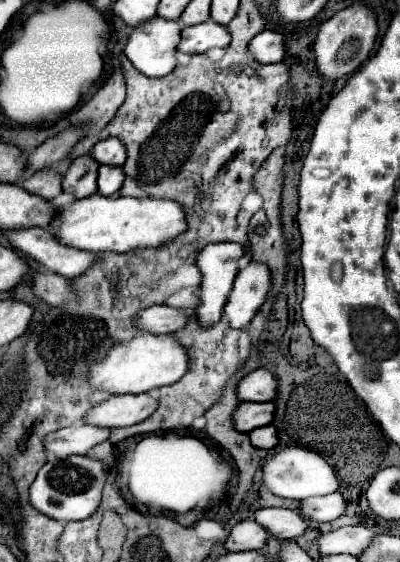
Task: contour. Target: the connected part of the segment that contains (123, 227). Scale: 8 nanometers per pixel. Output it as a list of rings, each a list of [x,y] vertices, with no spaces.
[[[98,193],[60,209],[60,219],[54,219],[52,223],[52,233],[60,239],[60,243],[92,253],[128,253],[144,247],[162,247],[186,229],[186,211],[176,201],[154,197],[104,197]]]

